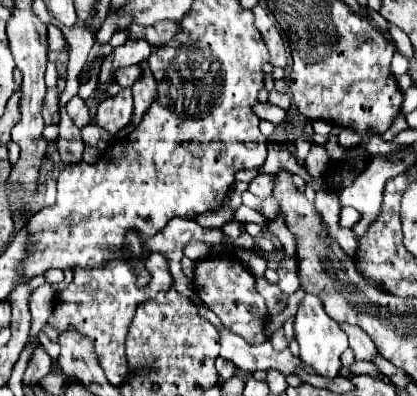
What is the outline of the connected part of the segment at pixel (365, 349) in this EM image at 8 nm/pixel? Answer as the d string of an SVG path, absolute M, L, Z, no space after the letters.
M339 323L339 327L343 327L343 331L347 333L349 347L353 349L355 359L359 359L359 361L371 361L373 355L377 355L375 343L371 341L371 337L363 329L359 329L355 325L349 325L349 323Z

